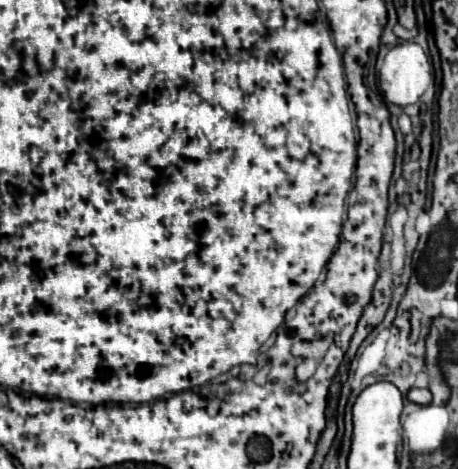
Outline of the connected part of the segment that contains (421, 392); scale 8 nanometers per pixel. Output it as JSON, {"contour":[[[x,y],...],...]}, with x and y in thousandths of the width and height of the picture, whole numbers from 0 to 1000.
{"contour":[[[895,829],[895,838],[891,838],[891,851],[900,855],[900,859],[913,859],[913,864],[934,864],[939,855],[943,855],[943,838],[934,834],[934,829]]]}

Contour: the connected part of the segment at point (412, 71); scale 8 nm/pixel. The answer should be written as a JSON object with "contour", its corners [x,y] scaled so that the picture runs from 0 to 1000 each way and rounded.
{"contour":[[[886,87],[847,109],[825,168],[838,211],[886,228],[908,220],[943,177],[943,134],[913,92]]]}

